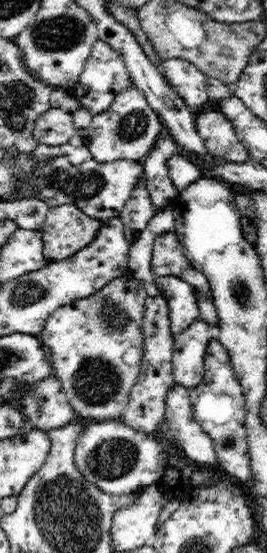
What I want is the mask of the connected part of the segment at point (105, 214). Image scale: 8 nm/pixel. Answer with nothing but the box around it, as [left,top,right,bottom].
[21,155,144,221]

